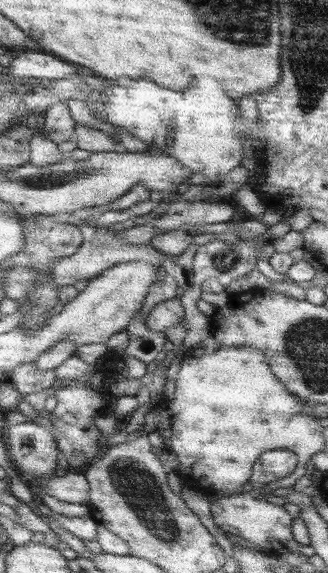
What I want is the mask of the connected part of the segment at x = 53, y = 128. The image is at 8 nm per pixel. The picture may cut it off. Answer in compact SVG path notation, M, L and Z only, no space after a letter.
M57 102L53 104L45 114L42 136L55 142L57 145L73 138L74 128L78 124L72 120L66 103Z

